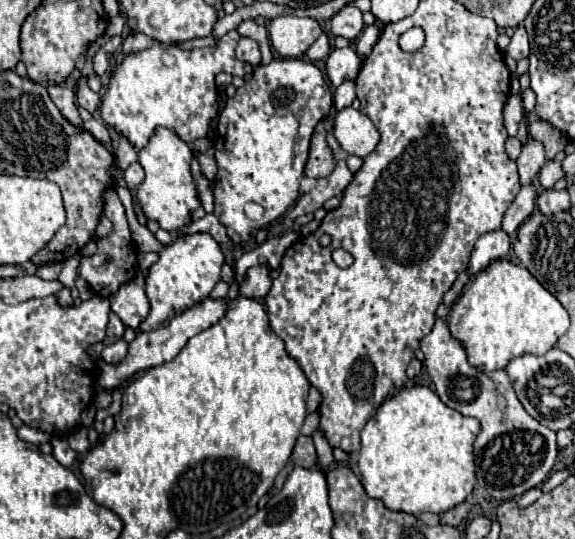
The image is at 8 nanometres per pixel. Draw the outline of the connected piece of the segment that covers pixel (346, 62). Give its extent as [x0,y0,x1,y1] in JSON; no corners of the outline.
[327,46,361,88]

